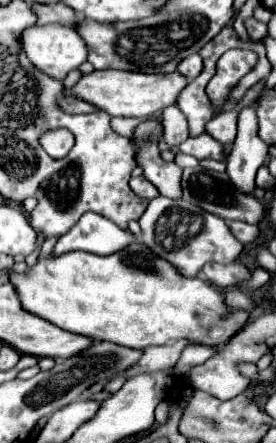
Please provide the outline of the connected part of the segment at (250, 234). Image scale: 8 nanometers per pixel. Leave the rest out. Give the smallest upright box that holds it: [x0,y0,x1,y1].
[226,221,260,245]

